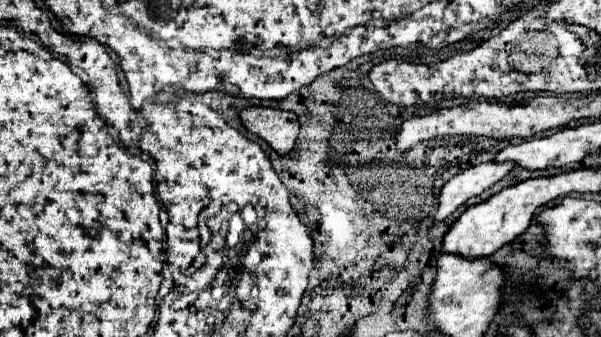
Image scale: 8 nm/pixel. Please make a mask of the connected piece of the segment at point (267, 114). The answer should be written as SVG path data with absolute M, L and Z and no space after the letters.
M252 106L240 112L242 124L262 140L266 140L278 154L288 154L298 138L298 118L294 112Z

